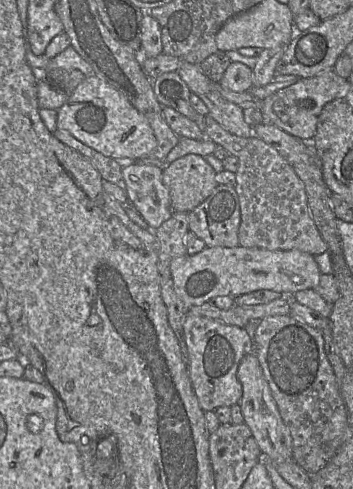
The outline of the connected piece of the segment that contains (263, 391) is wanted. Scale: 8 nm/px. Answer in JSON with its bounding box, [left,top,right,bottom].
[237,353,293,464]

